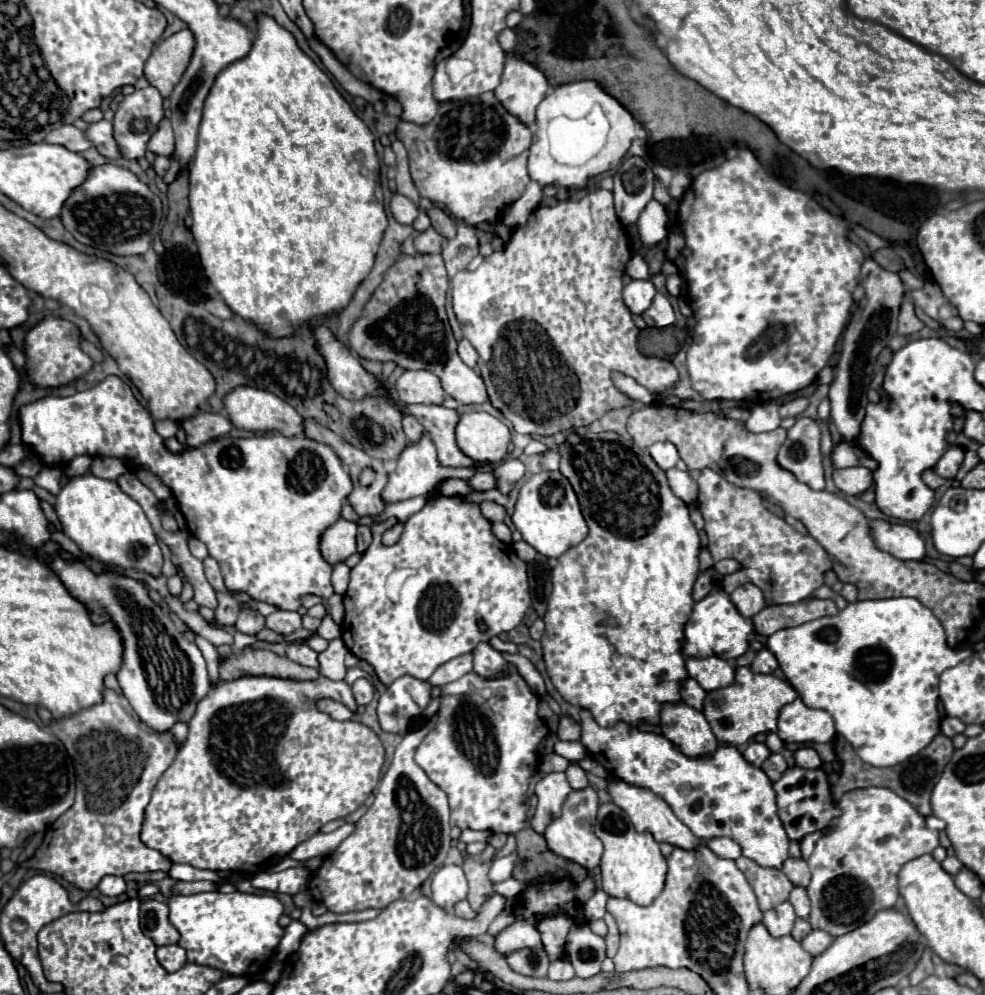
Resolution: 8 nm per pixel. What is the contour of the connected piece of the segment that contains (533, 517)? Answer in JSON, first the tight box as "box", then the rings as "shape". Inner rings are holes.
{"box":[511,471,589,557],"shape":[[[541,471],[533,475],[519,491],[519,499],[515,505],[515,513],[511,515],[513,525],[523,535],[523,541],[527,541],[533,549],[537,549],[545,557],[561,557],[569,547],[575,547],[581,543],[589,529],[581,515],[581,507],[577,501],[577,495],[569,483],[559,471]]]}

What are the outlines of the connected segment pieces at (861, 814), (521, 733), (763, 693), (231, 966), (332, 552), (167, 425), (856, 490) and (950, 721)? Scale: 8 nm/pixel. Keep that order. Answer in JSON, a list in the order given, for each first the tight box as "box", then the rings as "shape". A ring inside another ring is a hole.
[{"box":[807,787,939,937],"shape":[[[865,787],[847,791],[841,797],[839,805],[843,813],[829,823],[831,833],[815,843],[815,851],[807,861],[813,873],[813,887],[811,883],[807,887],[811,899],[809,923],[813,929],[823,929],[833,937],[845,935],[861,927],[861,923],[873,919],[877,911],[893,907],[899,897],[897,871],[901,871],[901,867],[909,863],[909,859],[933,853],[933,849],[939,845],[939,833],[927,829],[925,817],[919,815],[903,797],[889,791],[887,787]]]},{"box":[415,665,549,835],"shape":[[[509,665],[509,673],[505,677],[493,681],[483,679],[475,673],[467,673],[461,679],[447,683],[441,691],[441,697],[443,703],[439,707],[437,727],[417,747],[415,763],[435,785],[439,785],[447,793],[451,807],[451,825],[459,829],[493,831],[505,835],[515,835],[517,831],[531,827],[531,823],[527,821],[529,803],[525,803],[525,799],[529,783],[541,761],[539,745],[549,735],[545,721],[537,715],[539,697],[527,687],[513,665]],[[485,689],[493,693],[485,697]]]},{"box":[703,667,797,747],"shape":[[[737,667],[733,685],[707,693],[703,715],[709,721],[719,743],[729,743],[737,747],[759,733],[775,733],[781,707],[793,703],[793,699],[797,697],[797,691],[785,679],[753,673],[749,667]]]},{"box":[169,893,283,975],"shape":[[[197,893],[173,895],[169,899],[169,919],[181,933],[179,945],[187,951],[187,961],[209,965],[229,975],[259,975],[265,973],[273,959],[273,951],[283,937],[279,917],[283,903],[275,895],[249,895],[249,893]]]},{"box":[321,519,357,565],"shape":[[[339,519],[321,535],[321,555],[327,563],[335,565],[345,561],[357,551],[357,523]]]},{"box":[155,419,179,437],"shape":[[[165,419],[165,421],[155,421],[155,429],[161,437],[175,437],[179,431],[179,425],[175,421]]]},{"box":[833,467,873,495],"shape":[[[849,467],[849,469],[833,469],[833,481],[839,491],[847,495],[859,495],[867,487],[871,487],[873,477],[865,467]]]},{"box":[941,717,965,737],"shape":[[[945,717],[941,719],[941,733],[947,735],[947,737],[955,737],[957,733],[963,733],[965,731],[965,723],[961,719],[955,719],[955,717]]]}]

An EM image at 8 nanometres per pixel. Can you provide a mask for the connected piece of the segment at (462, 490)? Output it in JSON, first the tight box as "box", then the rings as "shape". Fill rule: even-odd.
{"box":[439,479,475,495],"shape":[[[463,479],[445,481],[439,491],[441,491],[443,495],[469,495],[469,493],[475,493],[473,487],[469,487],[469,483],[465,483]]]}

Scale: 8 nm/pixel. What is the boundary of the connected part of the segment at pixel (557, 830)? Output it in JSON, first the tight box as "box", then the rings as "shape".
{"box":[545,787,603,877],"shape":[[[587,787],[587,789],[581,789],[581,791],[571,791],[565,805],[563,805],[563,813],[561,817],[553,819],[545,831],[545,839],[547,839],[547,847],[567,859],[567,861],[573,861],[581,867],[585,867],[587,875],[589,877],[595,877],[595,869],[599,867],[601,863],[601,855],[603,855],[603,843],[597,839],[597,835],[593,833],[593,821],[595,821],[595,815],[597,815],[597,809],[599,809],[599,801],[597,801],[597,793]]]}

